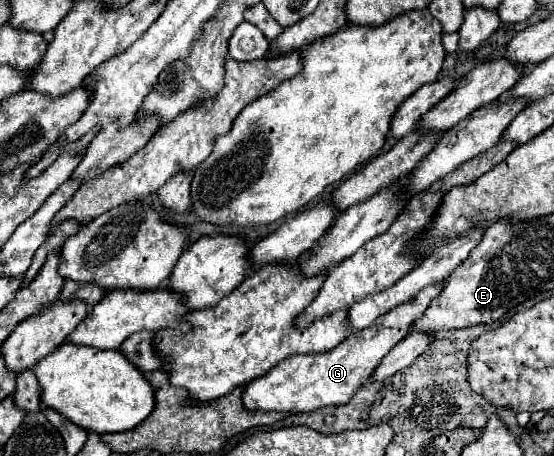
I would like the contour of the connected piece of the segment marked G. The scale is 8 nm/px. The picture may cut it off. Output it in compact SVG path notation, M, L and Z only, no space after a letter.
M432 284L430 288L422 288L414 300L400 304L380 316L370 328L362 328L362 332L354 332L342 344L324 354L314 356L290 356L278 362L268 374L252 380L244 390L244 406L248 410L280 410L280 412L314 412L324 406L340 406L346 404L352 394L370 380L370 372L380 364L382 356L394 348L400 340L408 336L412 324L424 314L430 302L442 292L442 284Z

